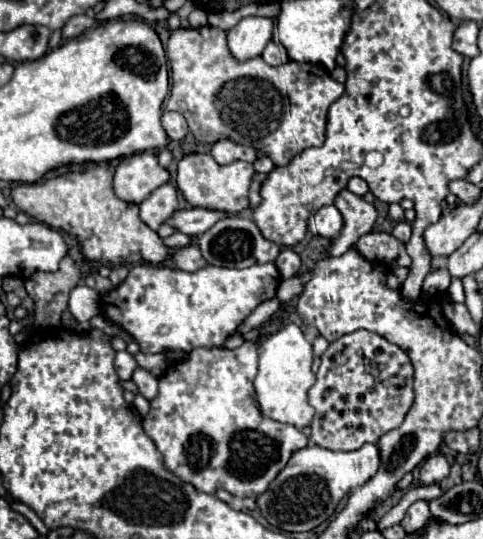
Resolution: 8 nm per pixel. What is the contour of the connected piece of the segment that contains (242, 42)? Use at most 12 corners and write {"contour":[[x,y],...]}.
{"contour":[[242,18],[228,32],[238,60],[260,56],[272,40],[274,20]]}

